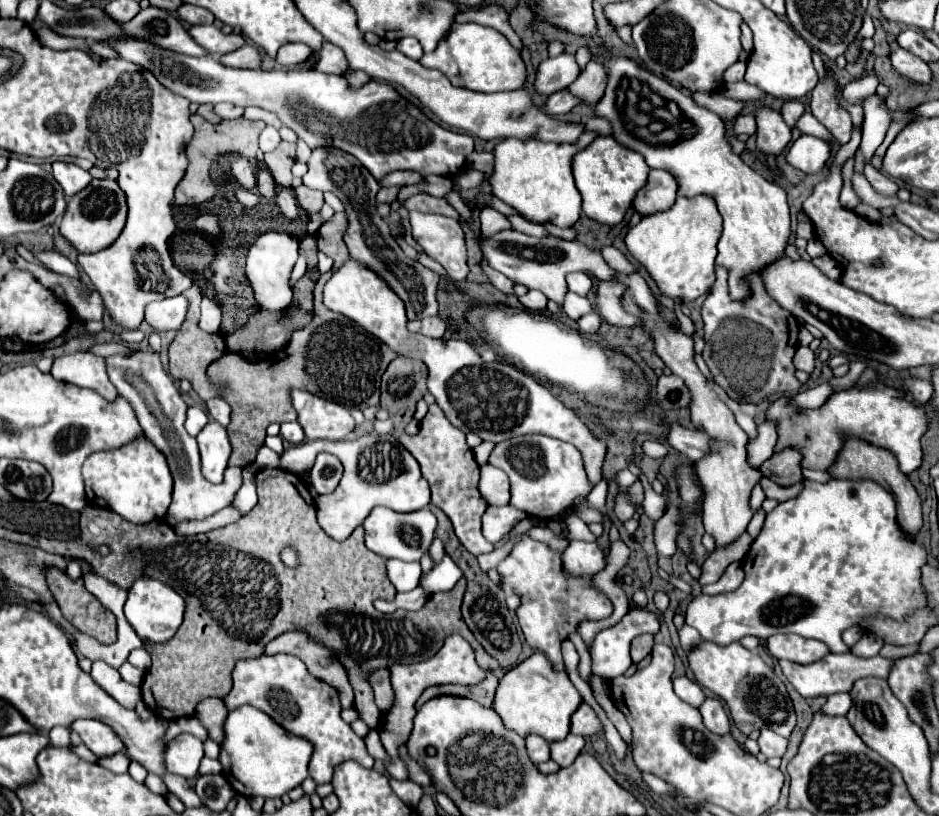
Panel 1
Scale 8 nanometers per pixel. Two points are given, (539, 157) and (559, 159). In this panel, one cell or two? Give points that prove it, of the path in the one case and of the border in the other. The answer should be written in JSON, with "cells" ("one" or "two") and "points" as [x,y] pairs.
{"cells":"one","points":[[549,162]]}

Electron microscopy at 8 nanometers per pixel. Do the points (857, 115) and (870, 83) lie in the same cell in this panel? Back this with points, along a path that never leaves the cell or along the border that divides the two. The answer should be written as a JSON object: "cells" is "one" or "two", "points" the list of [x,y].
{"cells":"two","points":[[844,88],[842,89],[842,95],[844,99],[848,103],[850,103],[850,105],[863,106]]}

